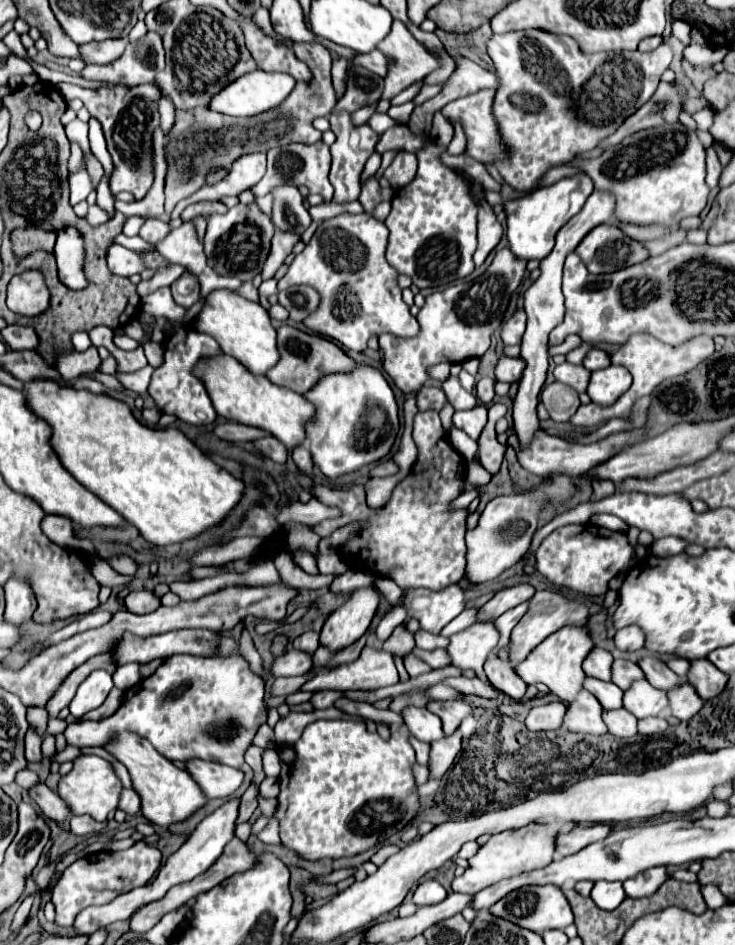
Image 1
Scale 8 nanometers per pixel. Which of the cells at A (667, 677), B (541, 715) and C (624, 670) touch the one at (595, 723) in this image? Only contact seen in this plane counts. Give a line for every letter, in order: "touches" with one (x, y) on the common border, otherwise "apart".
A: apart
B: touches (564, 715)
C: apart

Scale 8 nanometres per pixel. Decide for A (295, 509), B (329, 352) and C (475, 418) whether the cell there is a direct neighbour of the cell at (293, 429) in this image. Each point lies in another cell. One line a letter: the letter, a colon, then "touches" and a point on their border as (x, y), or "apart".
A: apart
B: touches (284, 387)
C: apart

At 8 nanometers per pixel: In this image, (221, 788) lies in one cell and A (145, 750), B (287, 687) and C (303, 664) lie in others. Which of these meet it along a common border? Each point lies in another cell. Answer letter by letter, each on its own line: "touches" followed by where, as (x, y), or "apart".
A: touches (197, 783)
B: apart
C: apart

